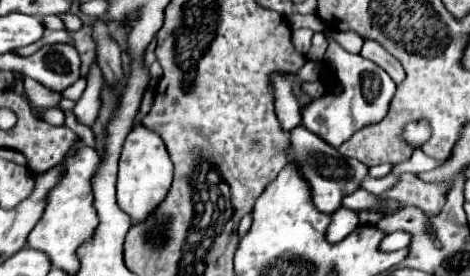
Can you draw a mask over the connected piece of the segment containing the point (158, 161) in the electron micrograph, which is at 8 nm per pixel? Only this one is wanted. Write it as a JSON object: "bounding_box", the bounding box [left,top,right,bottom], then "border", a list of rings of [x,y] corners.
{"bounding_box":[117,124,173,224],"border":[[[143,124],[133,126],[133,130],[127,134],[121,158],[119,158],[119,178],[117,178],[117,204],[119,208],[129,214],[131,224],[139,224],[165,200],[173,180],[173,164],[169,160],[169,154],[165,150],[163,140],[147,130]]]}

